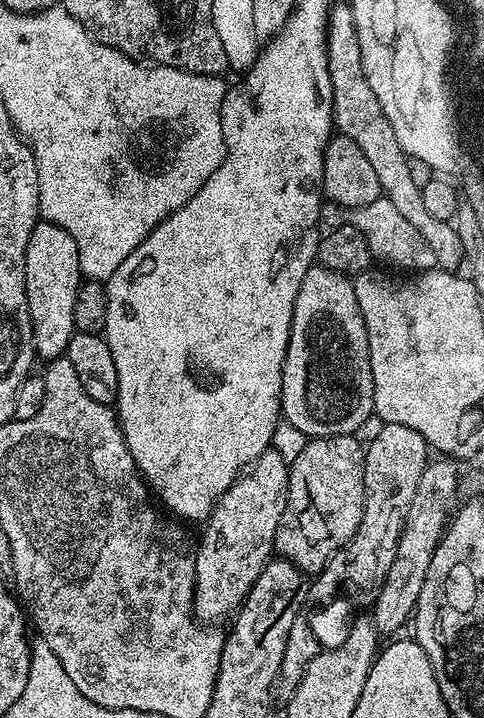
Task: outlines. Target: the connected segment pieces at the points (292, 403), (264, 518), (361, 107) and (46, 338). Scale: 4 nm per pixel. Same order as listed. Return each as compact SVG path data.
M313 266L306 274L306 278L302 278L302 286L298 286L298 298L294 302L294 318L292 319L292 329L290 330L290 338L288 339L288 349L286 350L286 358L284 359L284 369L282 370L282 390L280 391L280 410L283 419L290 426L298 426L298 430L302 430L302 434L306 438L315 438L318 436L350 436L359 433L359 428L367 422L368 419L373 419L374 416L374 378L370 370L370 350L368 349L368 339L366 338L366 326L362 314L358 310L358 298L354 298L354 286L352 280L345 276L343 272L335 272L323 266Z
M274 450L260 455L241 472L237 480L216 500L206 523L200 548L195 549L196 588L192 592L192 611L205 625L227 621L244 603L258 574L273 559L276 531L288 497L289 465Z
M333 3L332 10L328 14L328 69L330 70L330 86L332 87L332 119L334 128L339 135L354 138L374 166L374 174L378 174L378 186L383 199L389 200L426 238L430 250L436 259L436 268L445 272L456 272L465 263L464 248L462 241L458 238L454 223L442 218L434 218L426 210L422 203L420 188L414 183L410 175L409 156L404 152L401 143L398 142L394 129L390 126L390 118L378 98L374 94L374 86L370 86L368 72L364 69L362 62L362 50L360 49L360 35L356 29L356 16L352 13L351 3Z
M41 219L26 242L26 302L32 319L32 341L41 361L55 360L68 351L74 326L74 298L82 283L78 246L62 226Z

